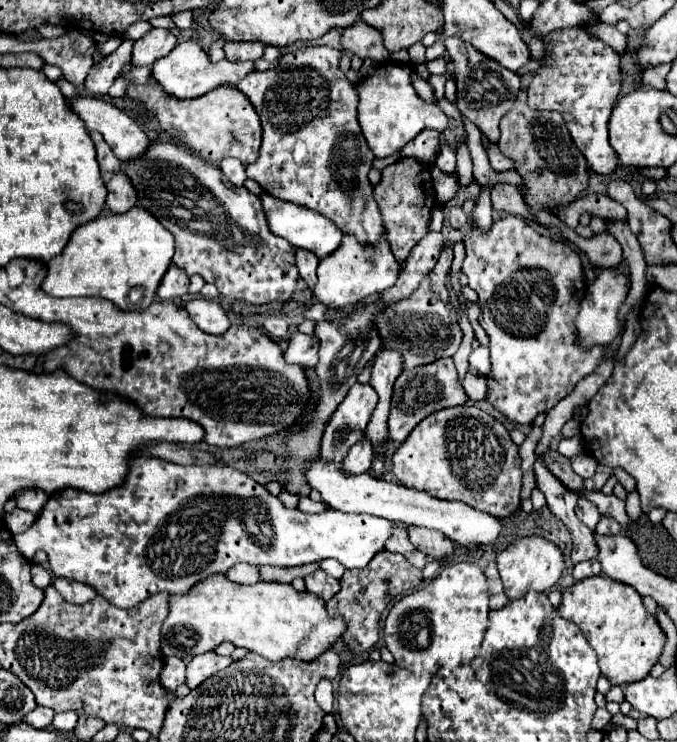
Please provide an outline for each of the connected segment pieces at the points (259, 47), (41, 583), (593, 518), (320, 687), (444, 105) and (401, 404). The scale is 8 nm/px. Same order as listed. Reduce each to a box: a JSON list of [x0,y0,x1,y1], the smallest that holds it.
[[225,42,265,62],[31,562,53,588],[575,498,601,528],[315,680,333,712],[437,96,463,124],[387,358,469,442]]

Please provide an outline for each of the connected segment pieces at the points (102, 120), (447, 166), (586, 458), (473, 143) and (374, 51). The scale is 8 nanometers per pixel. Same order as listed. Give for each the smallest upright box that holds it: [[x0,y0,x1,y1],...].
[[69,96,151,162],[435,142,455,172],[573,452,597,478],[465,120,499,188],[341,22,387,62]]

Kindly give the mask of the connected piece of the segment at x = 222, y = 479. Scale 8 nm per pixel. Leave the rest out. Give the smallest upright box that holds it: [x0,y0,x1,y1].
[13,456,399,608]

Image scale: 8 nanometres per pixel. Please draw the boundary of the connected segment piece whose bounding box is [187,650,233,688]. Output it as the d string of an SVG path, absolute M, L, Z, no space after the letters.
M213 650L205 652L203 656L193 656L193 660L187 664L187 686L197 688L203 680L227 668L231 662L231 656L219 656Z

